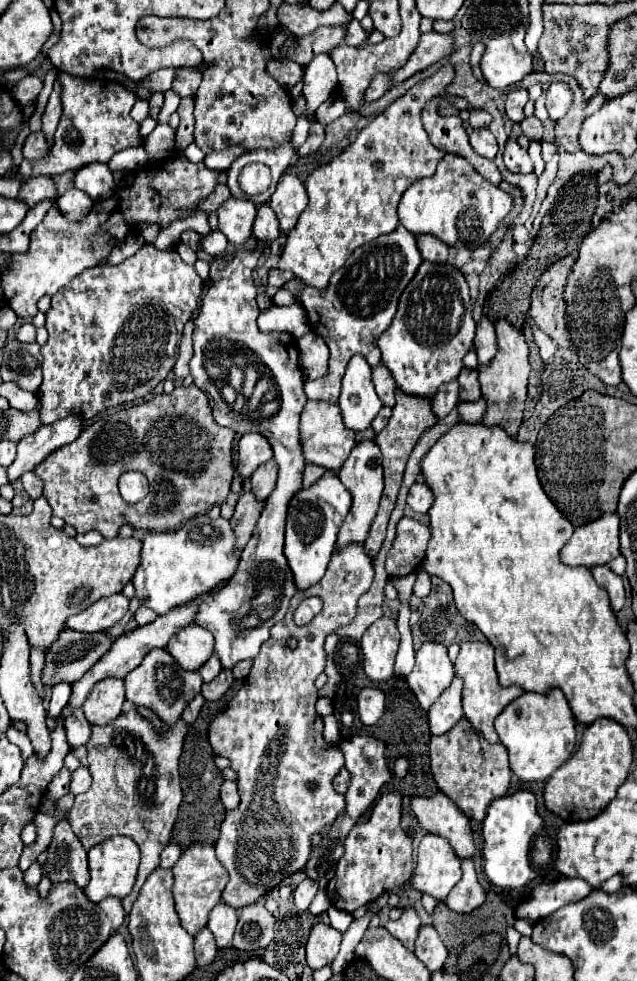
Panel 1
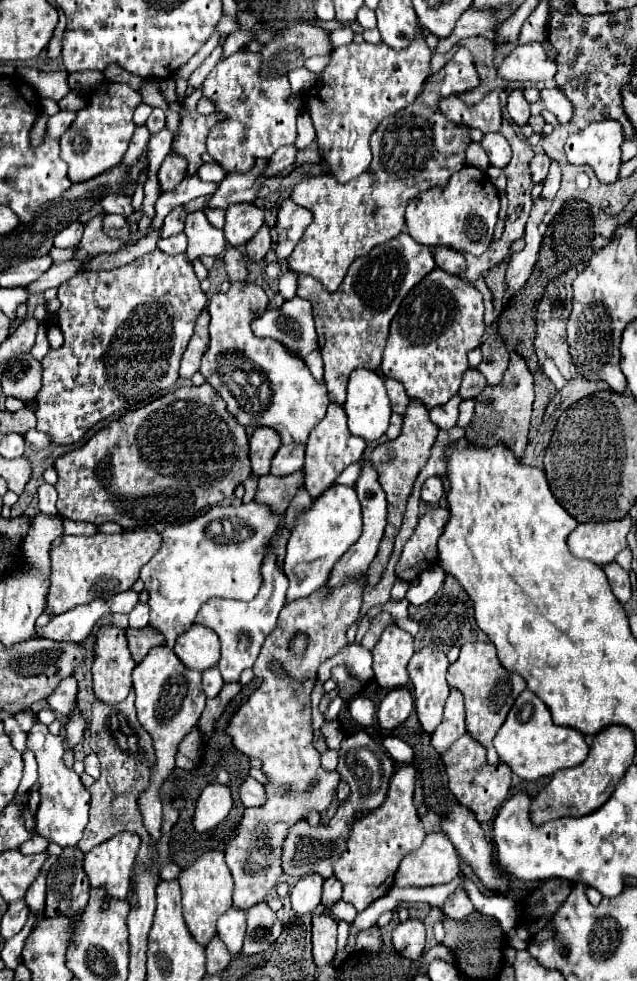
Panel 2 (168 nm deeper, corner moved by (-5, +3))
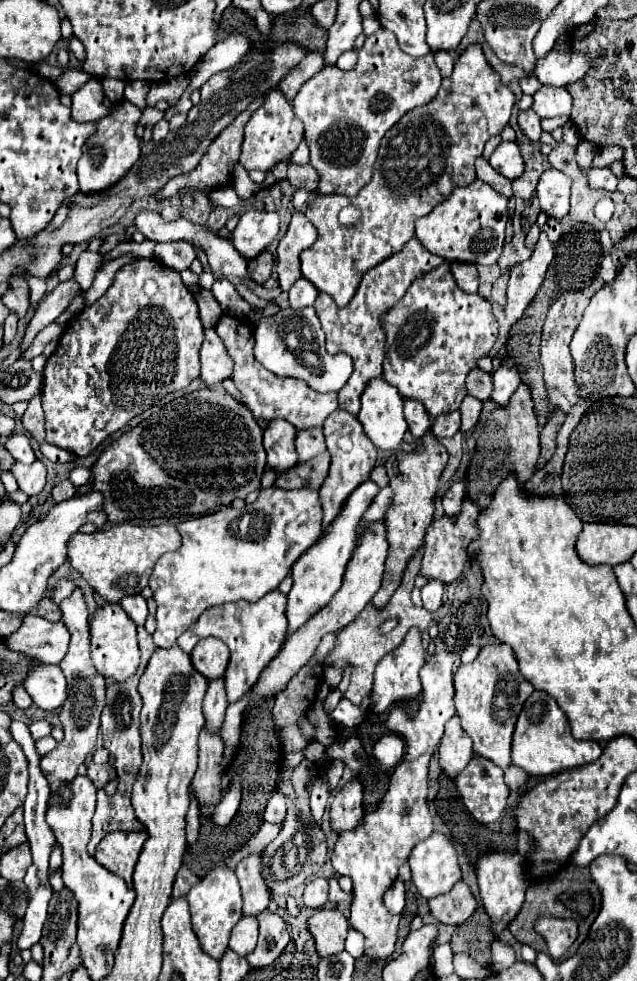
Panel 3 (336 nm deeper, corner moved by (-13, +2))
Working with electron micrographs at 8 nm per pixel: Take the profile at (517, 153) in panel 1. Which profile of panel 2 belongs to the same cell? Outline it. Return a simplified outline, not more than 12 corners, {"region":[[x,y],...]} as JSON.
{"region":[[537,153],[531,161],[531,175],[543,183],[549,175],[549,157]]}

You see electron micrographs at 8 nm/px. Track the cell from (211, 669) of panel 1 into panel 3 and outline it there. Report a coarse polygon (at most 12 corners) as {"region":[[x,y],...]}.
{"region":[[223,678],[209,680],[203,702],[205,726],[217,730],[225,718]]}

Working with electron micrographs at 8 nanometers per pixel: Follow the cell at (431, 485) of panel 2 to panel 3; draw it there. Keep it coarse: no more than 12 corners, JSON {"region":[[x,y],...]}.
{"region":[[453,482],[443,494],[447,516],[459,512],[465,484]]}

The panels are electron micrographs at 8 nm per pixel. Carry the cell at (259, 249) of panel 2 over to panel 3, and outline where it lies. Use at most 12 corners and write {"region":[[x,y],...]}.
{"region":[[263,250],[249,262],[251,280],[263,284],[273,270],[273,254]]}

